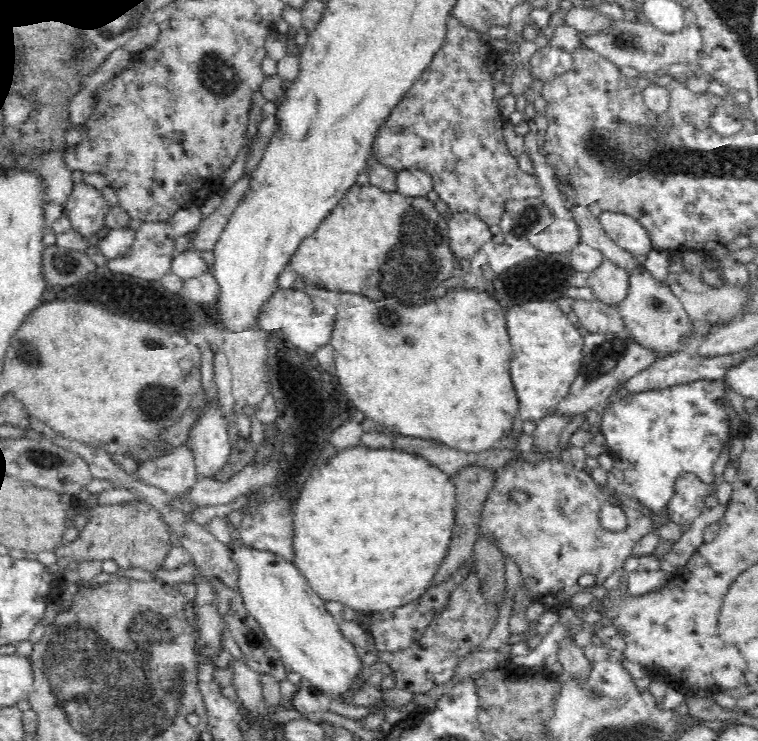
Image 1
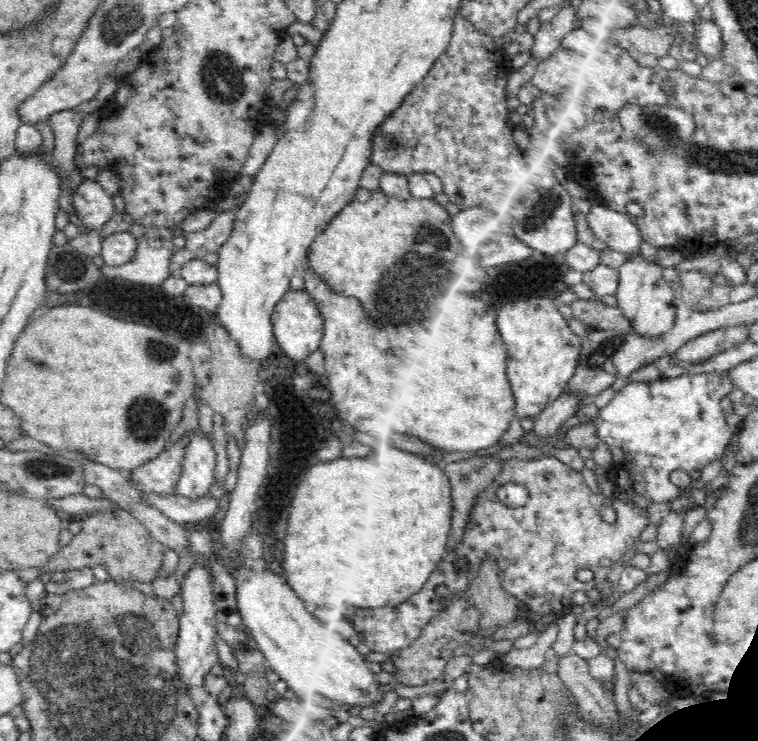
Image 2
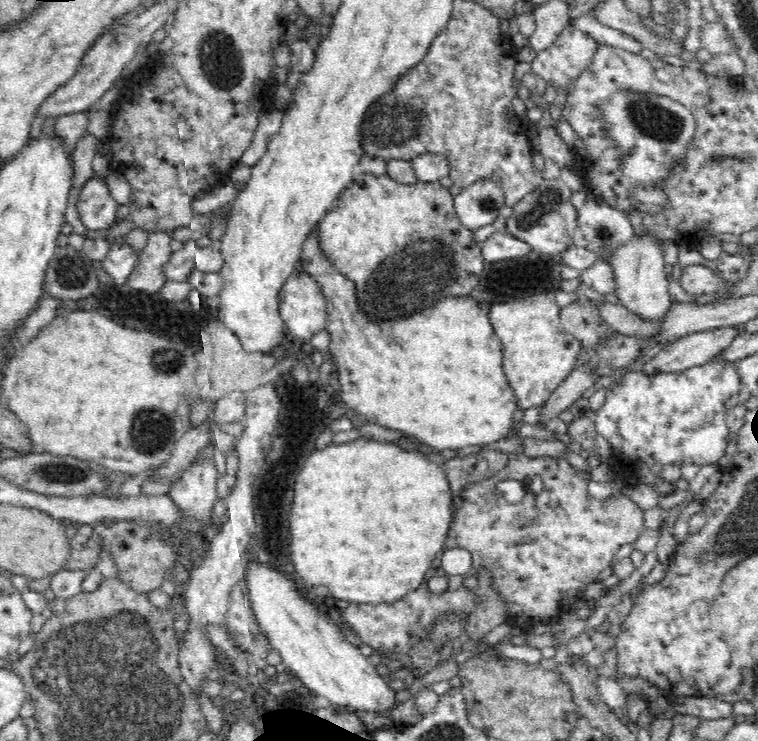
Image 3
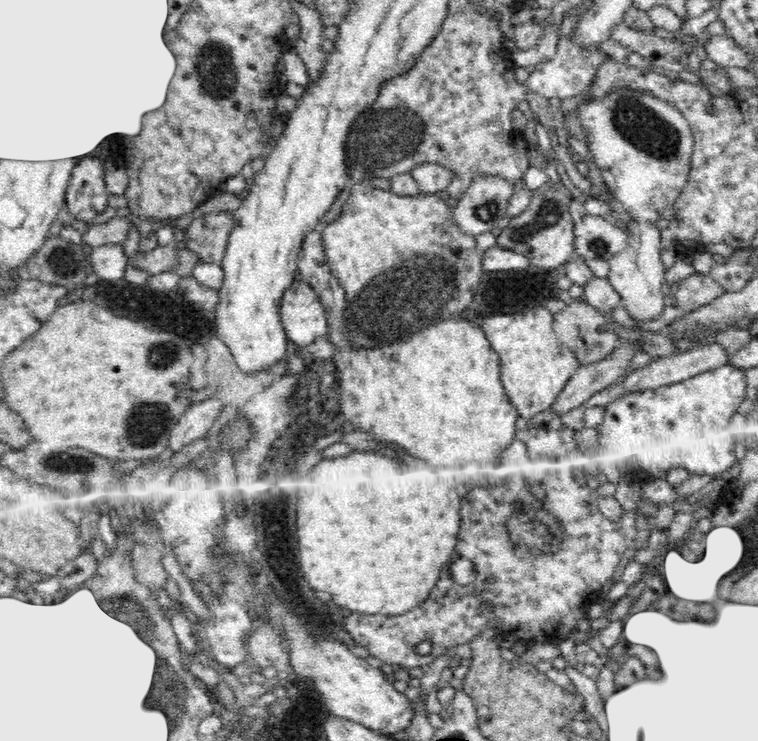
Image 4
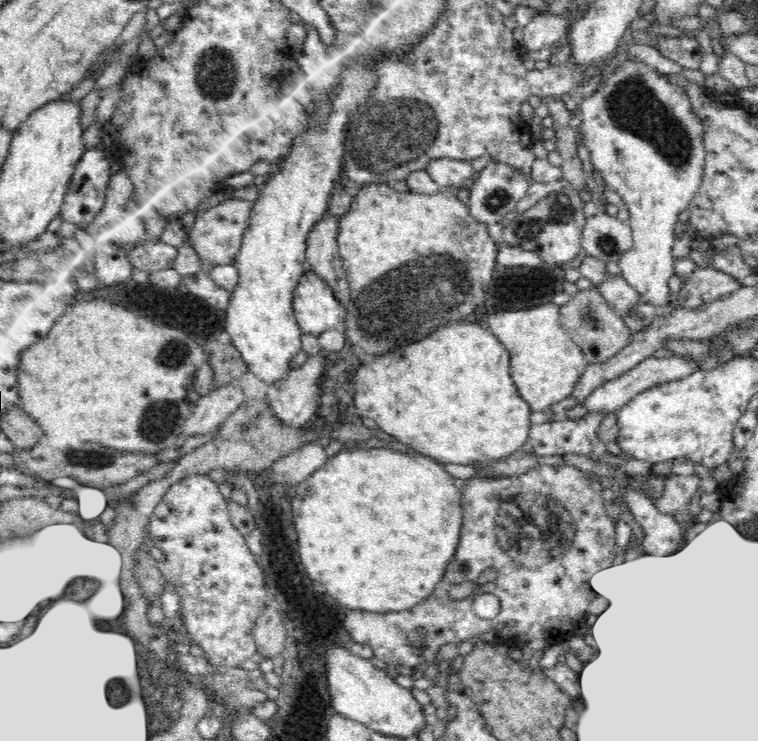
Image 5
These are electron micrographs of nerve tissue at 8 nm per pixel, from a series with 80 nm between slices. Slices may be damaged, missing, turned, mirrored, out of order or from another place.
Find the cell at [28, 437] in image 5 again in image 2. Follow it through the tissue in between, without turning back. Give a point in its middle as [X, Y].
[1, 421]

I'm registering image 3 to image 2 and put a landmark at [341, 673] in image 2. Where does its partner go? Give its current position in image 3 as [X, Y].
[338, 668]

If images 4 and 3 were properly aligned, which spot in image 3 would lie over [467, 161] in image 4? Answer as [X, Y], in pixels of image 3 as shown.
[471, 149]

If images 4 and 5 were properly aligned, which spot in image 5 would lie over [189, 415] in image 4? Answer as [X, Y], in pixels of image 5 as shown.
[198, 410]

